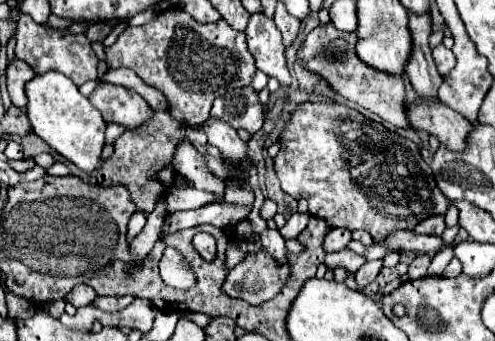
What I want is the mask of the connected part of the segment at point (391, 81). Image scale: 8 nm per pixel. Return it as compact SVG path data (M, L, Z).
M328 23L312 29L296 55L306 71L322 77L330 85L330 89L342 95L346 101L380 115L384 121L396 127L408 127L404 117L406 95L404 95L402 77L362 63L362 59L358 59L356 53L356 43L358 43L358 35L354 31L352 33L340 31L334 27L334 23Z

